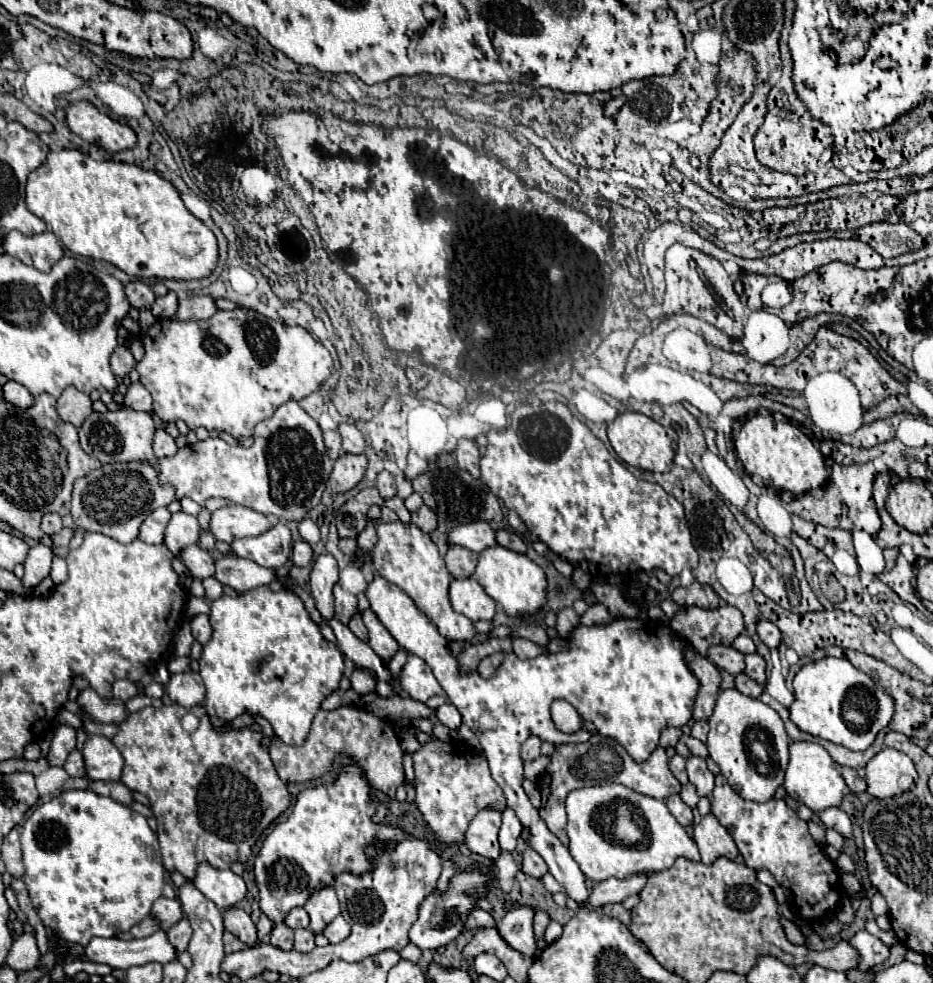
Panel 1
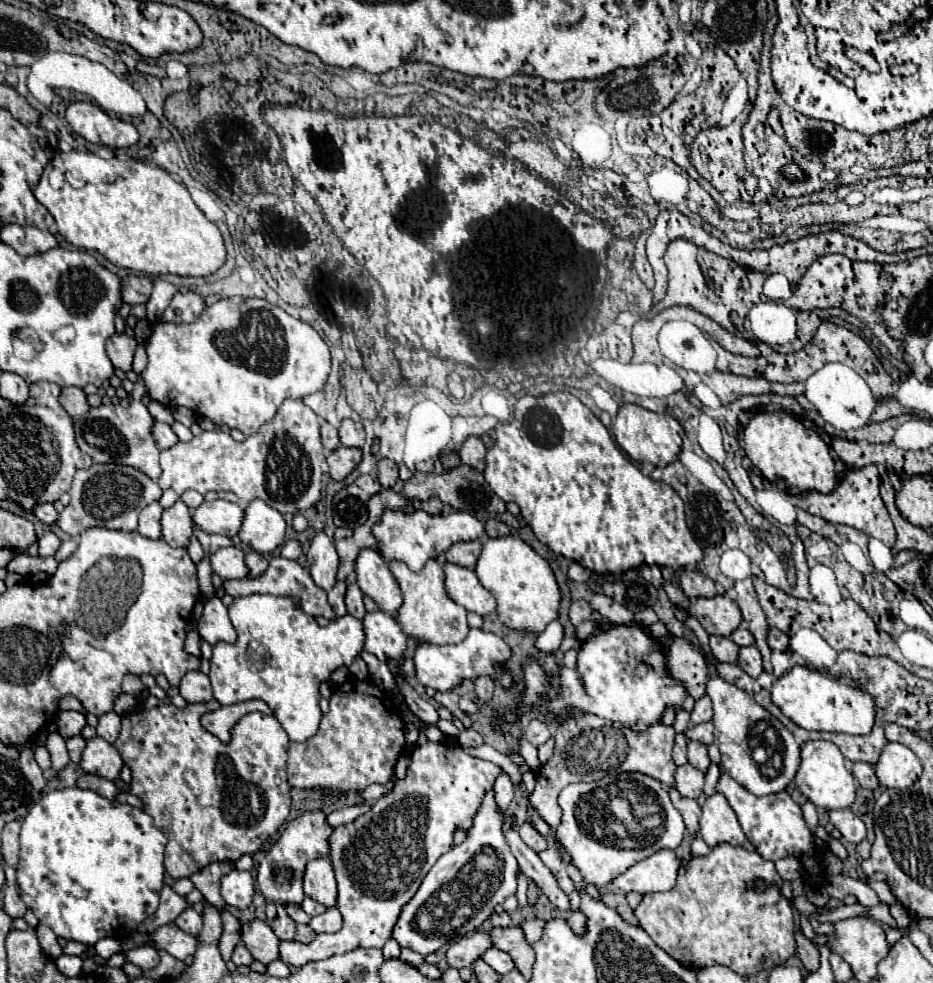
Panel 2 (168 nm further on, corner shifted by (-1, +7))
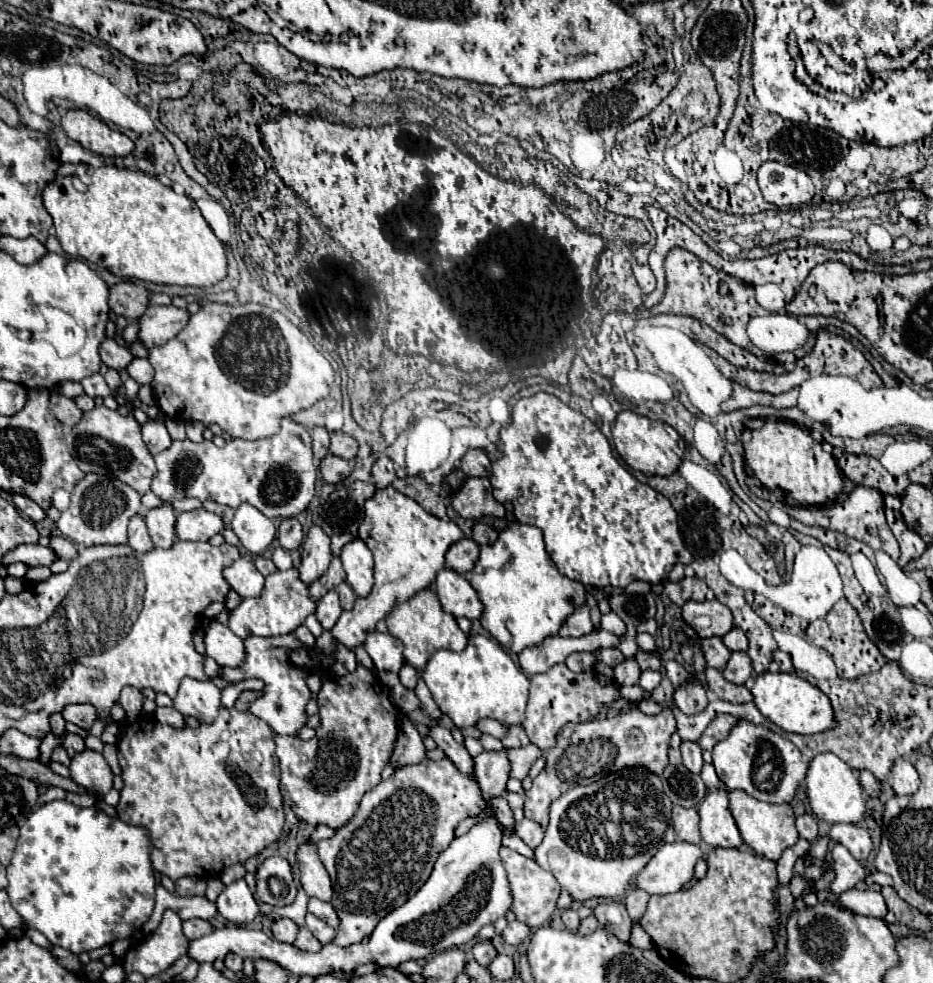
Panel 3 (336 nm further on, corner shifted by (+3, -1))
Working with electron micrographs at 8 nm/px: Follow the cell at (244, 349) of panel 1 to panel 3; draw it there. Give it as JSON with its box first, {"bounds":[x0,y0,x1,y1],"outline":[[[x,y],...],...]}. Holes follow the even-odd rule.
{"bounds":[148,303,334,441],"outline":[[[206,303],[190,317],[188,325],[174,339],[160,347],[152,347],[148,351],[148,361],[154,367],[154,379],[150,385],[156,403],[166,417],[182,423],[216,423],[234,439],[246,441],[256,441],[278,433],[282,417],[294,415],[300,409],[308,409],[316,401],[328,397],[330,385],[334,381],[332,365],[322,353],[316,351],[312,341],[280,311],[258,303],[236,307],[224,303]]]}

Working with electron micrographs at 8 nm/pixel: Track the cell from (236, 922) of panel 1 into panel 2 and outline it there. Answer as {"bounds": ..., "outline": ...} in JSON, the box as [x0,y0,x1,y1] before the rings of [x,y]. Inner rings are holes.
{"bounds":[242,919,280,965],"outline":[[[256,919],[242,925],[242,941],[252,953],[252,957],[264,965],[278,961],[278,945],[280,939],[268,927],[268,923]]]}

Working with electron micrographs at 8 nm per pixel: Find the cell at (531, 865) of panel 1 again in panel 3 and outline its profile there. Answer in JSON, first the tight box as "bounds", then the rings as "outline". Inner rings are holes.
{"bounds":[516,819,544,849],"outline":[[[522,819],[518,825],[516,825],[516,835],[532,849],[536,849],[540,843],[542,843],[542,837],[544,837],[544,831],[538,823],[530,821],[530,819]]]}

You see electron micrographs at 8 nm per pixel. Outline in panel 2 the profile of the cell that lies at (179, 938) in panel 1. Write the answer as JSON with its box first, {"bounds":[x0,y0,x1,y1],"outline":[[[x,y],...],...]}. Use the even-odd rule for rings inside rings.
{"bounds":[174,907,202,935],"outline":[[[194,907],[182,911],[180,917],[178,917],[174,923],[176,923],[182,931],[186,931],[186,933],[190,933],[190,935],[198,935],[198,933],[202,931],[202,915],[200,915]]]}

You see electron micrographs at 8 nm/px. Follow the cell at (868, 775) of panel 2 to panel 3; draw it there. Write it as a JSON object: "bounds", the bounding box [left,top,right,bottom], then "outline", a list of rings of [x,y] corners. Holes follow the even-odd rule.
{"bounds":[860,771,880,797],"outline":[[[860,771],[860,785],[868,797],[878,797],[880,795],[880,781],[870,773],[870,771]]]}

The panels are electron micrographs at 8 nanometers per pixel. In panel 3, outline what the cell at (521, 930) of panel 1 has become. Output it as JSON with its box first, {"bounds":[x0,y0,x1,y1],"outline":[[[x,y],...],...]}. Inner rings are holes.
{"bounds":[472,941,498,967],"outline":[[[482,941],[482,943],[476,943],[476,945],[474,945],[472,955],[474,955],[474,959],[476,959],[482,967],[488,967],[488,963],[498,955],[498,951],[496,951],[496,947],[492,945],[492,941]]]}

